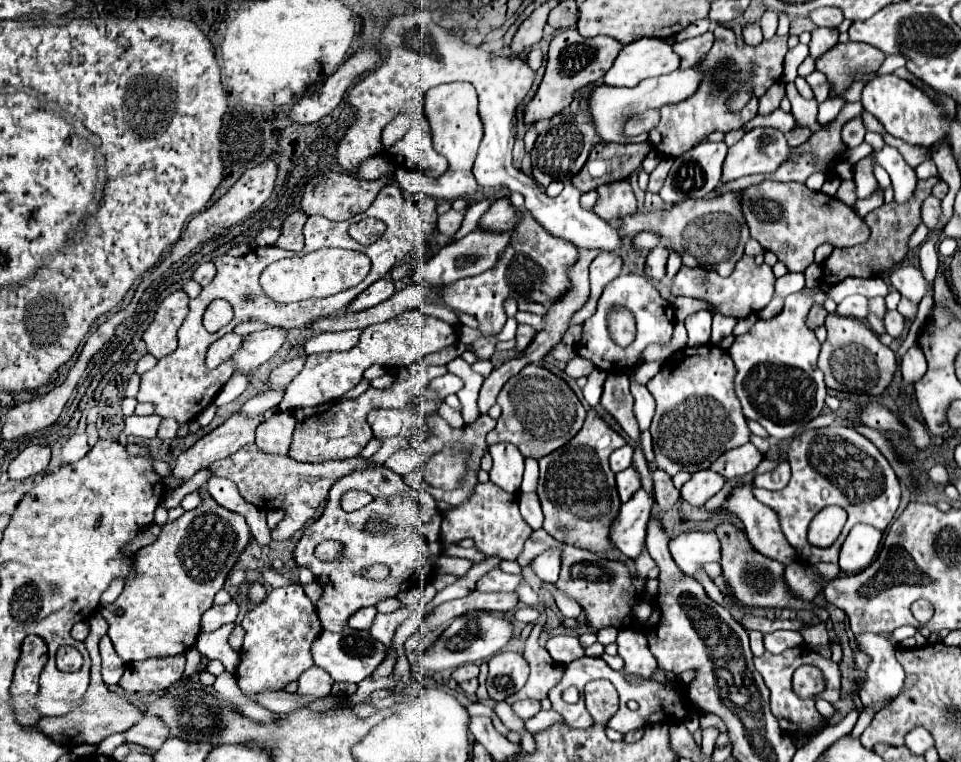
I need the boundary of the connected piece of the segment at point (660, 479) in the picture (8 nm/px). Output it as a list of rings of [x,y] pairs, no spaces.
[[[657,469],[653,473],[653,481],[655,481],[655,501],[659,509],[671,509],[679,499],[679,491],[675,489],[671,477],[665,471]]]

